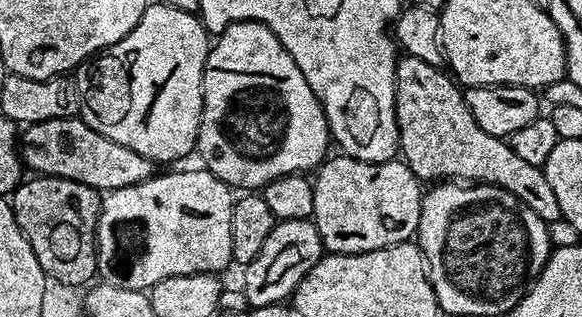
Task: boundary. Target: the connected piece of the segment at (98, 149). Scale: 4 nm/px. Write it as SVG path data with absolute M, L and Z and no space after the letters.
M78 116L29 123L20 134L20 153L35 175L76 180L99 192L128 188L156 174L155 163L140 156L140 152L132 152L132 148L124 148L124 144L116 144L116 140L108 140L108 136L100 136Z

